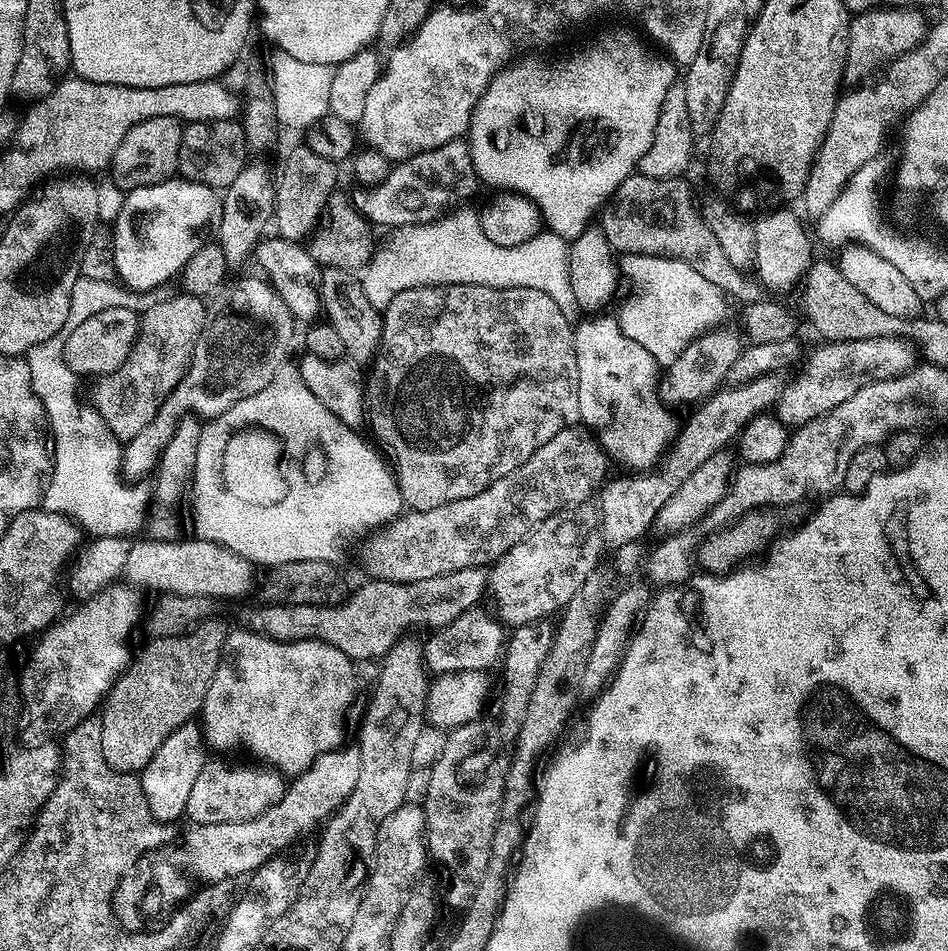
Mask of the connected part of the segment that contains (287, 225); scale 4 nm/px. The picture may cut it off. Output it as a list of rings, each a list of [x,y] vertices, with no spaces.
[[[309,146],[289,150],[280,172],[278,168],[278,179],[275,181],[274,228],[284,239],[303,241],[320,223],[320,217],[324,215],[324,207],[328,204],[328,199],[338,188],[336,168],[338,168],[337,161],[322,158],[322,154],[318,154]]]

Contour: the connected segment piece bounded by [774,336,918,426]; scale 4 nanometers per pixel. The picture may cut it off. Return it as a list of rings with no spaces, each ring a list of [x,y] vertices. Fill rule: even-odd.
[[[897,336],[828,342],[817,350],[809,374],[798,377],[787,387],[775,405],[775,415],[786,426],[799,426],[825,416],[834,406],[842,406],[862,386],[905,376],[917,367],[918,348],[910,340]]]

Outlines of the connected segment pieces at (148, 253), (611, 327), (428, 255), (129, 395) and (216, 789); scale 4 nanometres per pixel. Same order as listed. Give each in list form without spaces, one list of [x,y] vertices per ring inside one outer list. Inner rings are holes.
[[[183,178],[131,189],[110,233],[119,283],[133,292],[152,294],[167,280],[177,279],[209,239],[208,231],[219,225],[220,202],[217,189]]]
[[[604,314],[589,315],[589,320],[577,323],[574,328],[580,418],[583,426],[596,436],[597,442],[613,461],[622,460],[626,464],[632,464],[636,470],[647,470],[664,455],[674,436],[674,428],[671,428],[667,416],[660,410],[662,406],[658,397],[658,365],[655,358],[642,350],[642,346],[622,334],[622,326],[615,315],[602,315]]]
[[[452,214],[433,224],[419,224],[415,228],[403,229],[399,233],[400,241],[397,242],[396,248],[390,249],[385,256],[373,255],[366,272],[372,276],[380,276],[383,272],[393,272],[396,275],[397,285],[405,288],[421,288],[427,284],[477,284],[491,288],[542,290],[542,294],[550,294],[550,298],[558,302],[558,310],[562,310],[562,314],[566,314],[569,318],[575,317],[578,307],[573,287],[570,284],[569,241],[554,234],[551,230],[543,230],[524,245],[510,248],[496,246],[483,234],[479,215],[460,215]]]
[[[179,294],[161,299],[158,306],[143,313],[141,338],[132,357],[112,375],[103,377],[96,388],[94,406],[99,409],[106,426],[122,442],[133,440],[158,414],[158,406],[183,379],[192,361],[194,346],[208,320],[205,301],[199,296]]]
[[[205,759],[202,766],[202,774],[198,774],[198,779],[194,782],[190,798],[186,802],[187,819],[192,819],[191,823],[196,826],[202,824],[246,822],[250,818],[258,818],[258,814],[270,810],[270,806],[277,804],[286,791],[285,777],[271,766],[265,766],[260,762],[252,763],[256,764],[231,764],[228,760]]]

